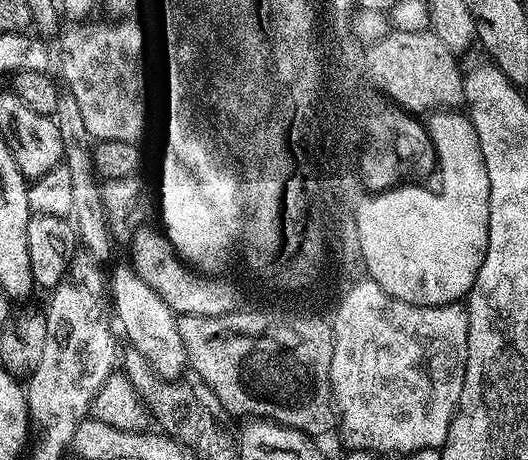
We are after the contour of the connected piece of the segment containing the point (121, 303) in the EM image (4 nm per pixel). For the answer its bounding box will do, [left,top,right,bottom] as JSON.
[109,262,189,380]

